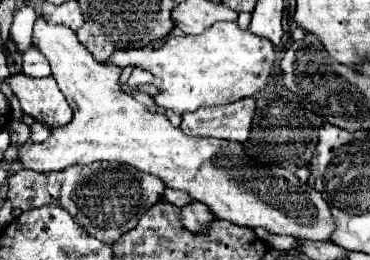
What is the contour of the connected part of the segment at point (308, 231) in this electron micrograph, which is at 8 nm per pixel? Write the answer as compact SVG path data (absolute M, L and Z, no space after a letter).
M39 16L35 22L35 30L33 30L33 44L49 60L51 74L55 76L59 90L65 94L65 98L73 110L73 118L69 124L65 124L61 128L53 128L51 136L43 142L27 140L21 146L19 158L17 158L17 162L21 162L23 168L35 170L35 172L61 172L73 164L93 164L97 160L99 162L107 160L107 162L131 164L141 172L159 176L167 188L189 192L195 200L203 202L217 218L229 220L237 226L247 226L247 228L261 226L271 234L287 234L293 238L319 240L319 242L327 242L329 236L333 234L335 222L331 218L329 206L315 188L311 188L309 184L301 184L293 172L289 172L281 166L255 164L253 160L247 158L243 144L239 144L239 142L185 136L181 132L181 128L171 126L171 122L167 120L165 114L147 112L143 104L139 104L131 94L127 94L121 88L121 84L119 84L121 68L107 66L107 64L93 60L93 56L89 56L87 48L83 48L79 44L77 36L71 28L47 24Z

